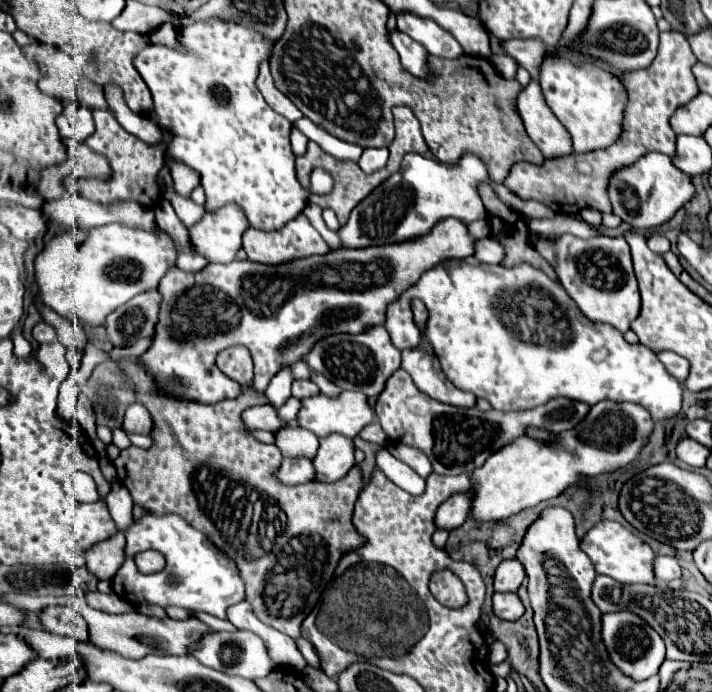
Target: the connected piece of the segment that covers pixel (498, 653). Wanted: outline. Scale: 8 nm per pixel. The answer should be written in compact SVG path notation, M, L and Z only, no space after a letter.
M495 641L493 645L489 645L488 661L490 665L499 664L507 659L507 649L501 641Z

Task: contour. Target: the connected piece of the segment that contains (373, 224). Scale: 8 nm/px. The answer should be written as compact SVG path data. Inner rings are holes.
M407 153L403 165L405 165L405 181L401 171L397 171L369 199L365 199L351 211L347 225L343 225L337 231L345 247L363 249L373 245L403 243L427 235L441 219L447 217L455 217L463 223L473 223L485 217L485 207L481 203L481 197L477 195L477 183L479 181L491 183L491 181L487 179L487 171L481 159L465 155L455 167L435 163L417 153Z

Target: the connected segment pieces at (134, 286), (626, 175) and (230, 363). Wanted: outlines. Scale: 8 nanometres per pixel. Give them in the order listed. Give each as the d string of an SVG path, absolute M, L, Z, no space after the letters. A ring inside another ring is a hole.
M111 223L89 229L81 245L75 245L69 233L55 235L35 259L35 277L45 305L71 321L99 327L119 305L139 293L157 289L167 269L175 265L177 255L175 241L159 227L143 231Z
M649 153L645 157L641 157L639 161L635 161L633 165L629 167L621 167L617 169L611 179L609 179L609 199L613 203L613 213L619 215L623 221L631 223L633 229L649 229L649 227L657 227L665 221L669 221L677 209L681 205L685 205L691 195L693 195L693 183L691 179L677 171L671 163L671 157L667 155L661 155L661 153ZM627 185L633 187L633 191L637 193L637 209L625 209L623 207L623 191L627 191Z
M229 347L221 351L217 355L217 367L241 385L249 385L253 379L253 361L245 347Z

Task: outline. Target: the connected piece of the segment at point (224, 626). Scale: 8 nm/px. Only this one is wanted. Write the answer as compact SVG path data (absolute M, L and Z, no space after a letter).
M193 613L195 619L205 621L207 627L211 627L213 631L235 631L235 625L231 625L227 619L219 619L219 617L211 617L205 613Z

